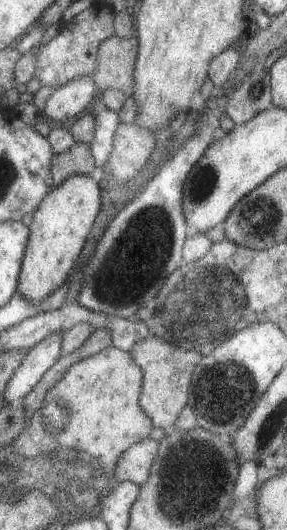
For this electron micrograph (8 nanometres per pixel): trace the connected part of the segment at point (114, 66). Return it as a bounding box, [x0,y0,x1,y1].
[91,34,138,96]

